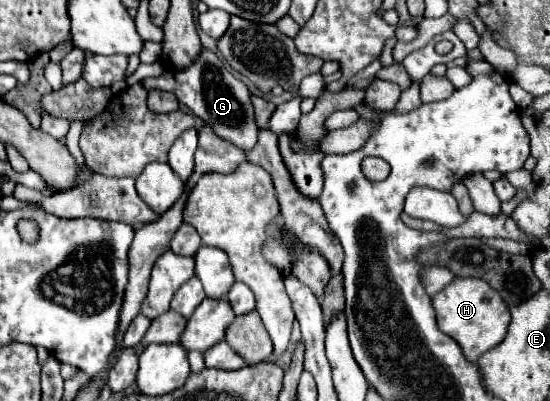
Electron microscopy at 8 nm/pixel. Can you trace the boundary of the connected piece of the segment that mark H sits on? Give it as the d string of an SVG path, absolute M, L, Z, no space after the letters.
M456 278L432 300L436 300L438 328L460 344L462 354L470 362L476 362L480 354L494 348L500 340L504 340L508 332L511 322L509 309L506 304L502 304L502 296L498 296L498 292L494 292L494 288L490 288L490 284L482 280Z

